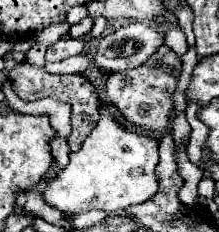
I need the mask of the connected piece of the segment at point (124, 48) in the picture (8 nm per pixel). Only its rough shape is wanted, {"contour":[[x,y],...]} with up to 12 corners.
{"contour":[[146,23],[100,39],[94,67],[122,73],[142,65],[164,41]]}

